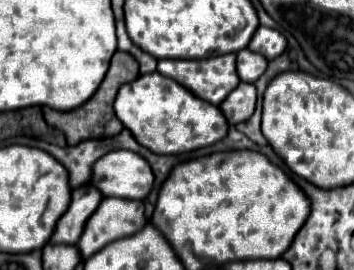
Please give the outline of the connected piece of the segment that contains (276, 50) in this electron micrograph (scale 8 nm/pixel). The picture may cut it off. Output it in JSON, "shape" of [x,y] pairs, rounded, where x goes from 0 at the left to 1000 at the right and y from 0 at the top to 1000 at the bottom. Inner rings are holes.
{"shape":[[[732,96],[698,178],[743,200],[754,222],[771,222],[805,185],[805,170],[811,170],[811,148],[794,119],[754,96]]]}

